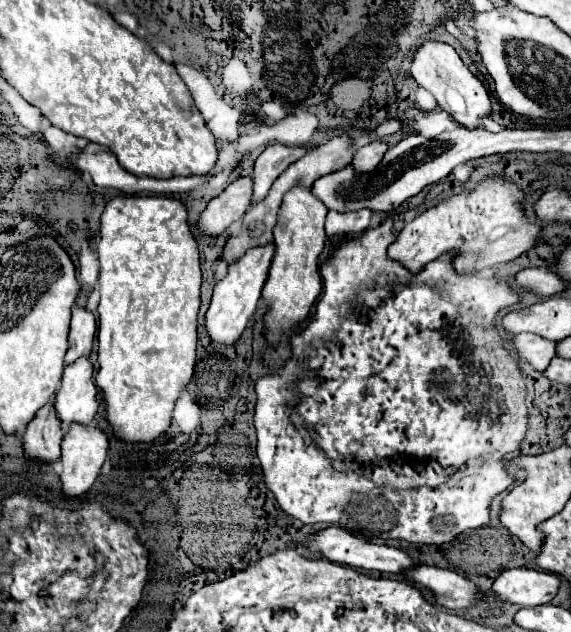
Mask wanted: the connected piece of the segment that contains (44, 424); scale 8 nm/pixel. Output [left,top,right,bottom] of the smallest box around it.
[24,400,62,462]

